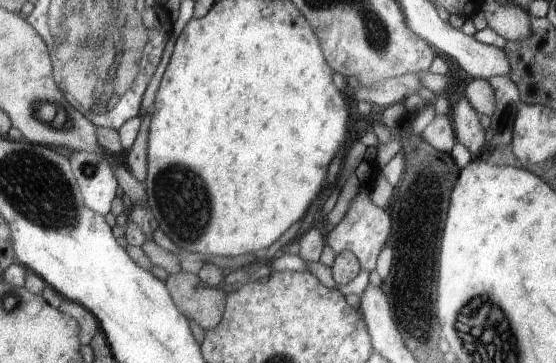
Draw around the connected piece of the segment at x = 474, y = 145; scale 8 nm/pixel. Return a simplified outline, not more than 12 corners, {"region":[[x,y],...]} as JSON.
{"region":[[466,100],[452,107],[455,137],[478,158],[486,142],[478,113]]}

